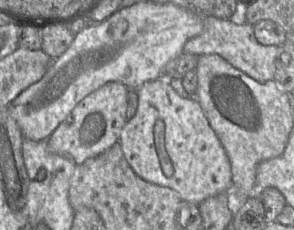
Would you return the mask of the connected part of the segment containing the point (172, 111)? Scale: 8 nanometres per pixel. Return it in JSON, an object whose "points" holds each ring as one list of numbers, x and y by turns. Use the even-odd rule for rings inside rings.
{"points":[[165,77,143,84,137,89,137,95,136,113,126,122,118,140,134,173,147,182,171,188,183,201,197,205,209,197,226,193,232,185,230,161,196,97,181,97]]}

